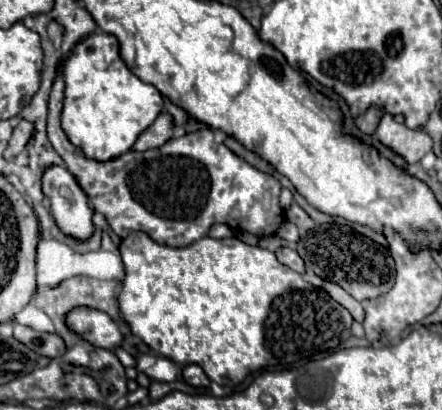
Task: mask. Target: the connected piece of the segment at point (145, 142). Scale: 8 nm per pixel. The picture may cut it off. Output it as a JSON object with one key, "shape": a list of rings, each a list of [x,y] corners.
{"shape":[[[159,114],[157,120],[139,136],[139,140],[133,144],[131,150],[145,152],[149,148],[163,146],[173,136],[173,118],[169,114]]]}

